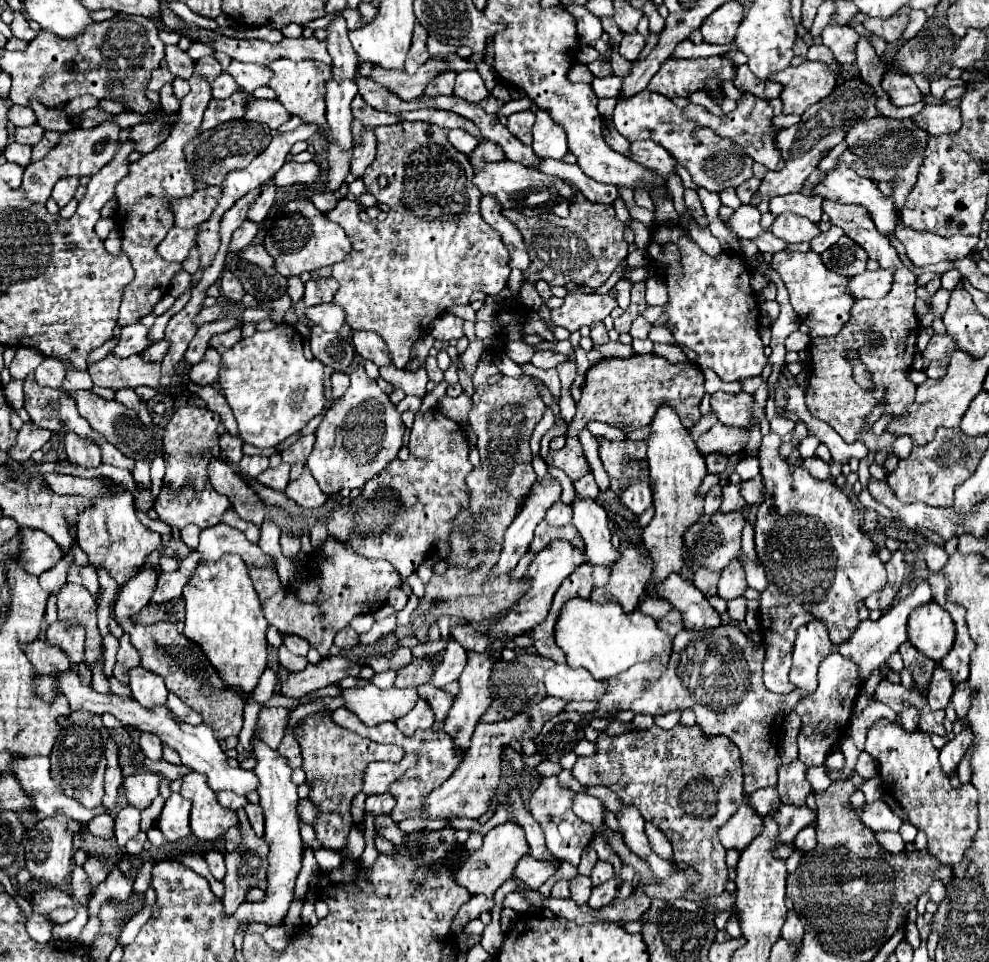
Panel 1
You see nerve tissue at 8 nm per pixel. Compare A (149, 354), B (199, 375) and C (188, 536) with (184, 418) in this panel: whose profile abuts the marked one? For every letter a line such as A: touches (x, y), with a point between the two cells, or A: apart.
A: apart
B: apart
C: touches (191, 523)

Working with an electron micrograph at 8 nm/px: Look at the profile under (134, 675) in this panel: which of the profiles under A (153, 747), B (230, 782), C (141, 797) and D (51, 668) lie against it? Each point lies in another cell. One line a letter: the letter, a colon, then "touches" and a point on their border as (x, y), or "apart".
A: apart
B: touches (147, 707)
C: apart
D: apart

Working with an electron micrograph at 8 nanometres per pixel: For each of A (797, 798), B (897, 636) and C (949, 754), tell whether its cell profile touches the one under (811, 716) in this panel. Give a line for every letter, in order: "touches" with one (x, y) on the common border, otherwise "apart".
A: touches (801, 761)
B: touches (853, 662)
C: apart

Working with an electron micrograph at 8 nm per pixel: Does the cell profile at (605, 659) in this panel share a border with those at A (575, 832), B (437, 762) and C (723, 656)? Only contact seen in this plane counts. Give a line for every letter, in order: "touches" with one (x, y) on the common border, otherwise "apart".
A: apart
B: apart
C: touches (645, 662)

